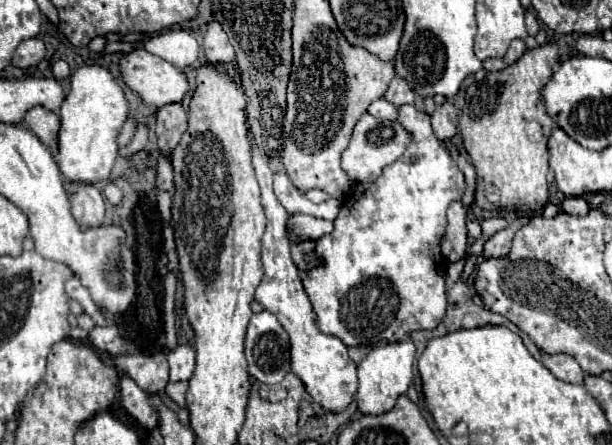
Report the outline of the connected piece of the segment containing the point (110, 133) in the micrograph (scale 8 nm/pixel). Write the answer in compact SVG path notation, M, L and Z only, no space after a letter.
M81 65L71 77L71 91L61 105L61 131L55 161L69 181L97 183L109 179L117 159L117 133L129 115L123 87L103 65Z

